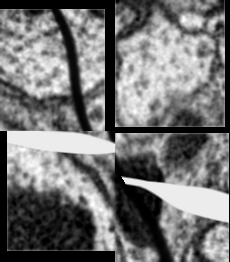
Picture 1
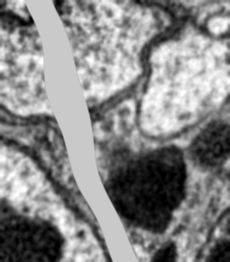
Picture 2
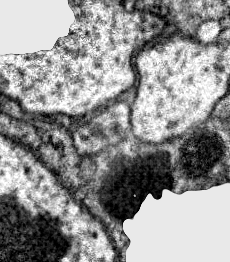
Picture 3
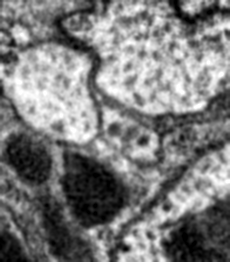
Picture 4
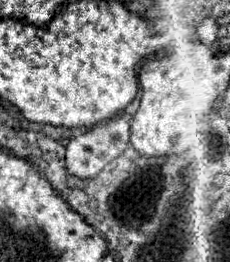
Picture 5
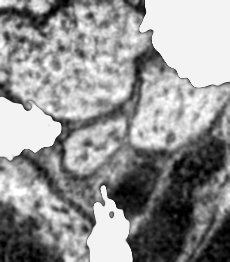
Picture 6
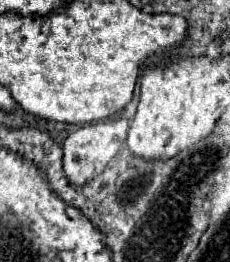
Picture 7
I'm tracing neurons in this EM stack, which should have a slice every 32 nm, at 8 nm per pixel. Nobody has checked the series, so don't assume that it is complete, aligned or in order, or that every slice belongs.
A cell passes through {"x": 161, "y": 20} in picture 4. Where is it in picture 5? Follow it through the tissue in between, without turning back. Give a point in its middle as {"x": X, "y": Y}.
{"x": 79, "y": 70}

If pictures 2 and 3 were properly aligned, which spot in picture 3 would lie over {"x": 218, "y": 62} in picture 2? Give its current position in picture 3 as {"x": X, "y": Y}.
{"x": 206, "y": 67}

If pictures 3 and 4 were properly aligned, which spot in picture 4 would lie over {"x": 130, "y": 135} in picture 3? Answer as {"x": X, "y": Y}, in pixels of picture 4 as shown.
{"x": 99, "y": 135}

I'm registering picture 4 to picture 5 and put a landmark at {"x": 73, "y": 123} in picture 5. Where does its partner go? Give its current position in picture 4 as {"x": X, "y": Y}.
{"x": 157, "y": 116}

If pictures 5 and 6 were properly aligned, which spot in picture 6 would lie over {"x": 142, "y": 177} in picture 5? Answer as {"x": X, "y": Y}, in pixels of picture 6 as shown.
{"x": 141, "y": 170}

